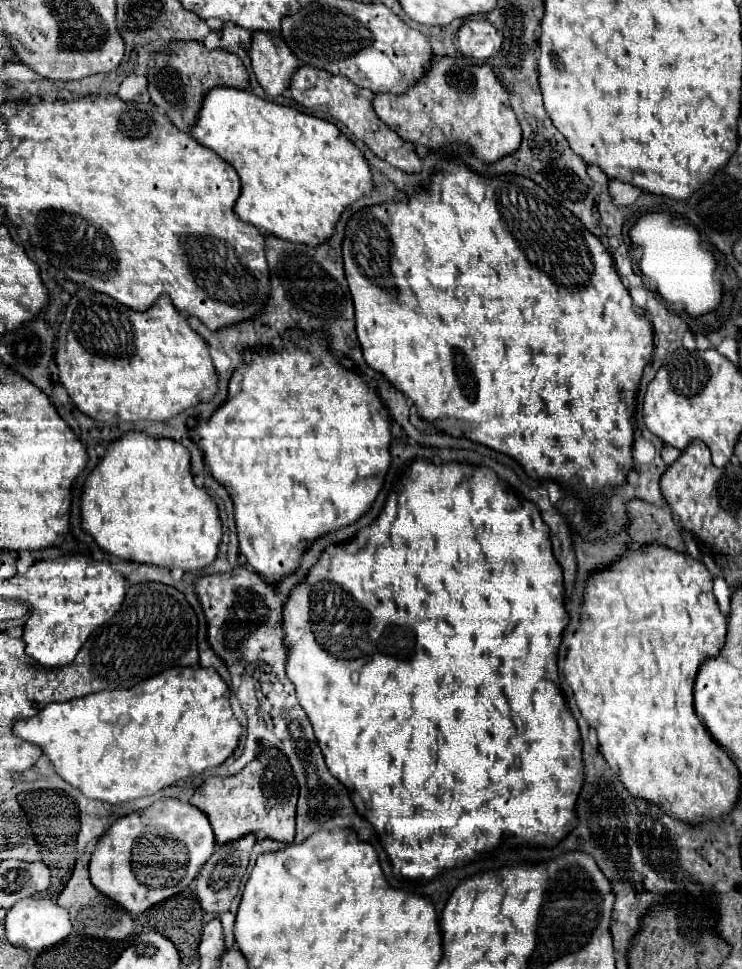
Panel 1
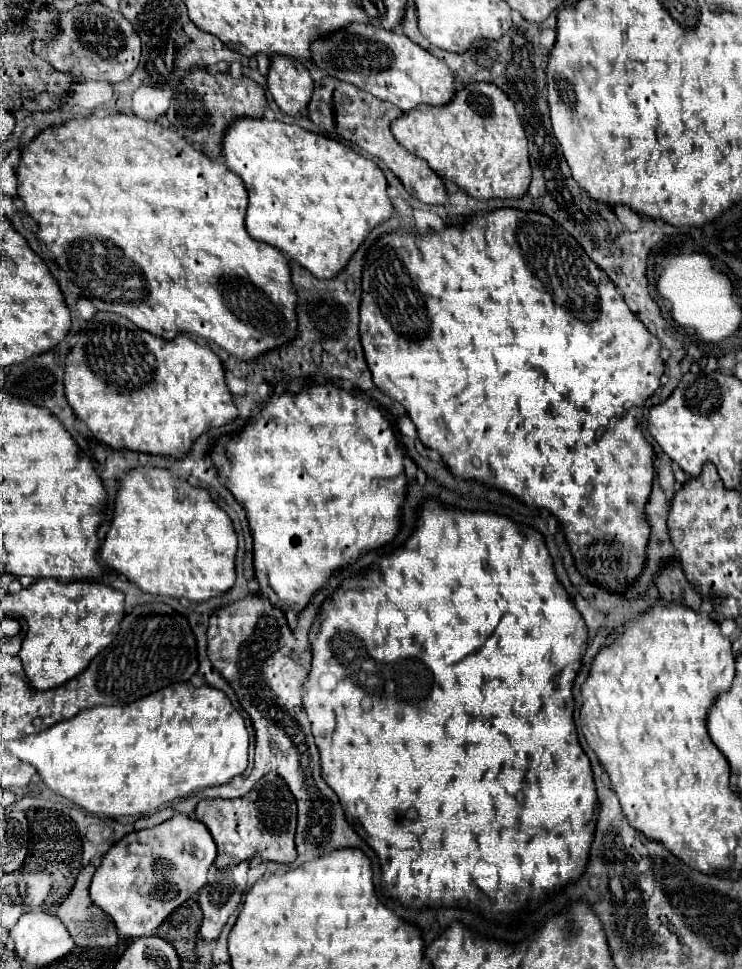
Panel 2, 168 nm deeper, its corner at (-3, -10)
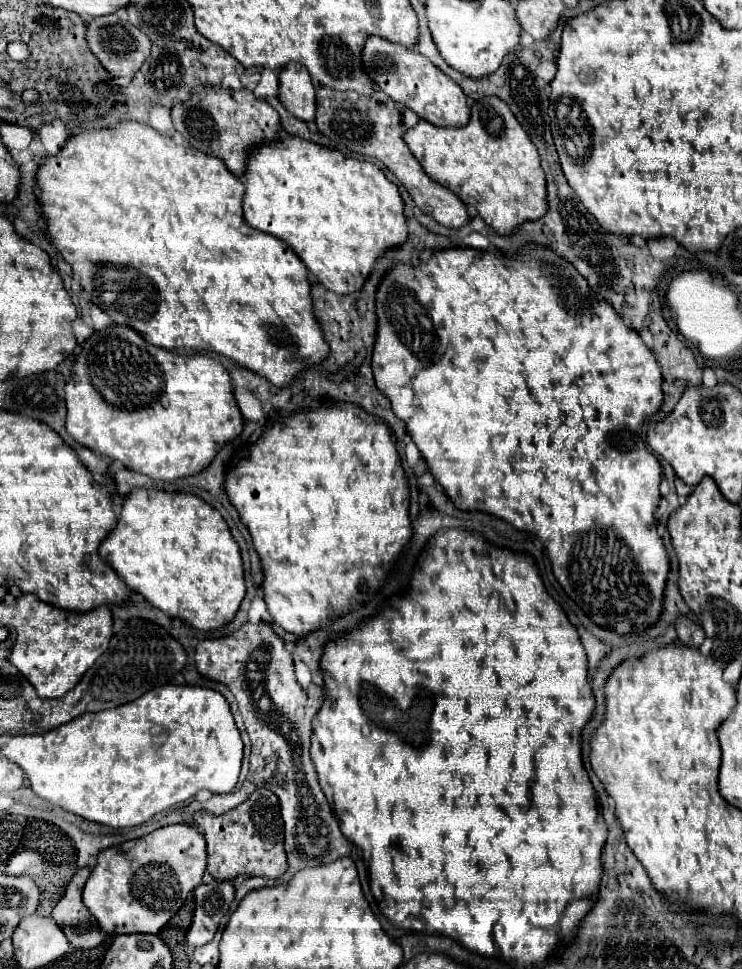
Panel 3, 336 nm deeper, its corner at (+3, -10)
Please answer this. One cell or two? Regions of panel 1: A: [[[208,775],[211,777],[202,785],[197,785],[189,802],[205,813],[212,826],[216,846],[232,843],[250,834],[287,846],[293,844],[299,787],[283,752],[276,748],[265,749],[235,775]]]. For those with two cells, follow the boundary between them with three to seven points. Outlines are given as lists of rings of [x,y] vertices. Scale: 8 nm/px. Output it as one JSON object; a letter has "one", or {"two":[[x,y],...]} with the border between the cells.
{"A":"one"}

